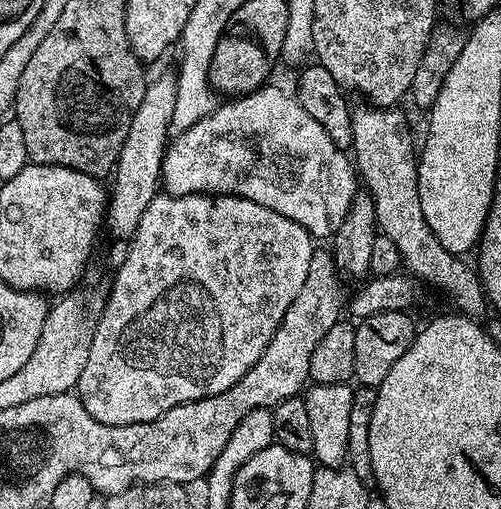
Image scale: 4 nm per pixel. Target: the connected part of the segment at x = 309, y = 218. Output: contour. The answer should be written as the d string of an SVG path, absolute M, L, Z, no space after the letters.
M263 85L250 95L239 95L223 102L226 103L223 107L222 104L217 106L211 115L196 121L196 125L177 134L169 142L166 154L162 158L161 186L167 195L239 195L248 201L256 201L256 205L264 205L264 209L272 209L284 217L296 221L296 225L300 225L315 240L321 241L326 238L329 240L338 234L340 225L348 217L348 209L352 205L355 195L359 194L360 179L356 174L355 164L343 148L332 145L332 137L328 137L328 133L324 133L324 128L304 110L304 105L300 105L291 92L289 95L288 92L281 91L278 87L270 86Z

